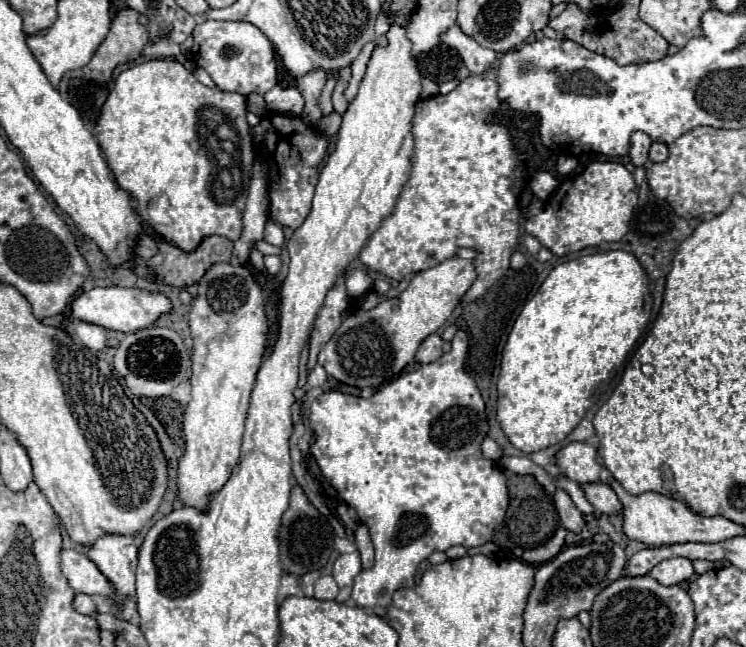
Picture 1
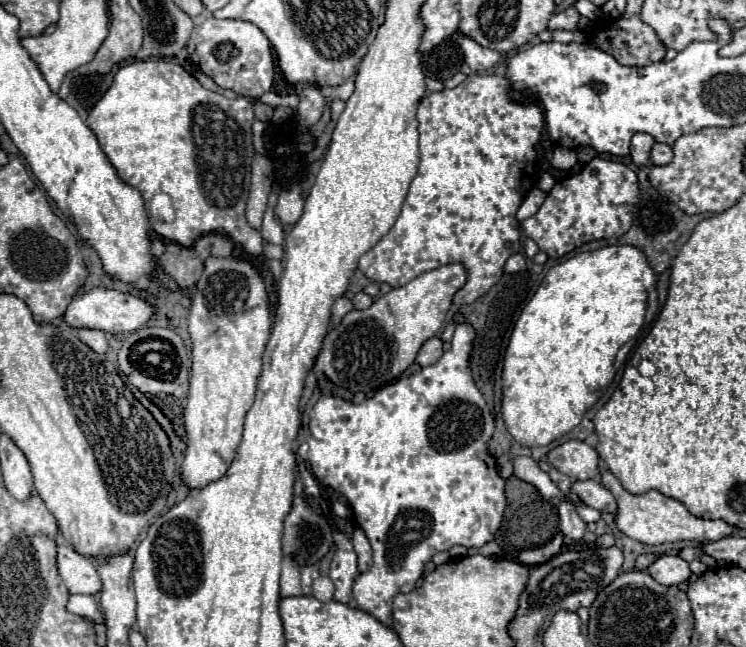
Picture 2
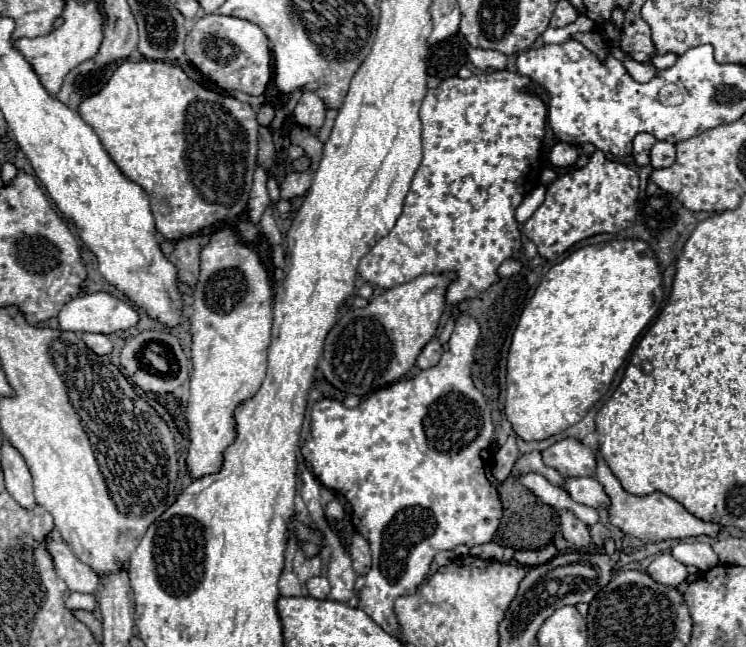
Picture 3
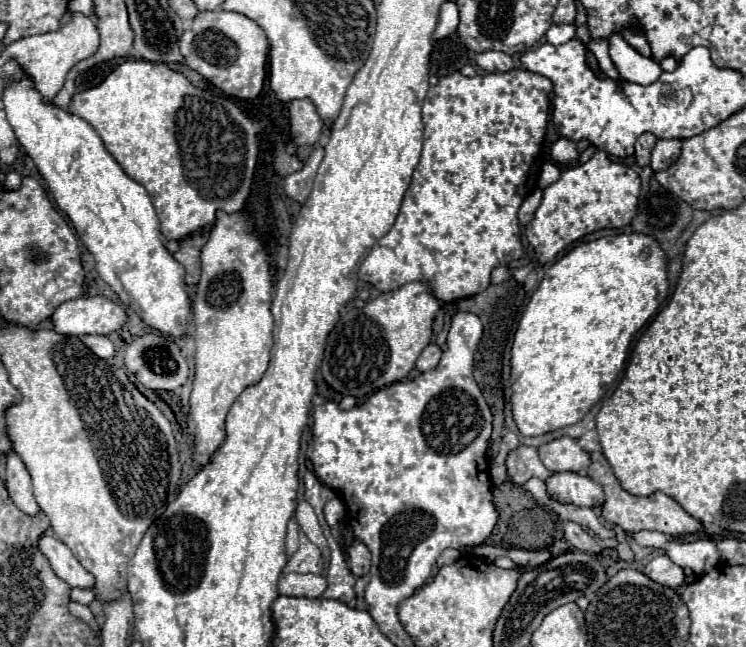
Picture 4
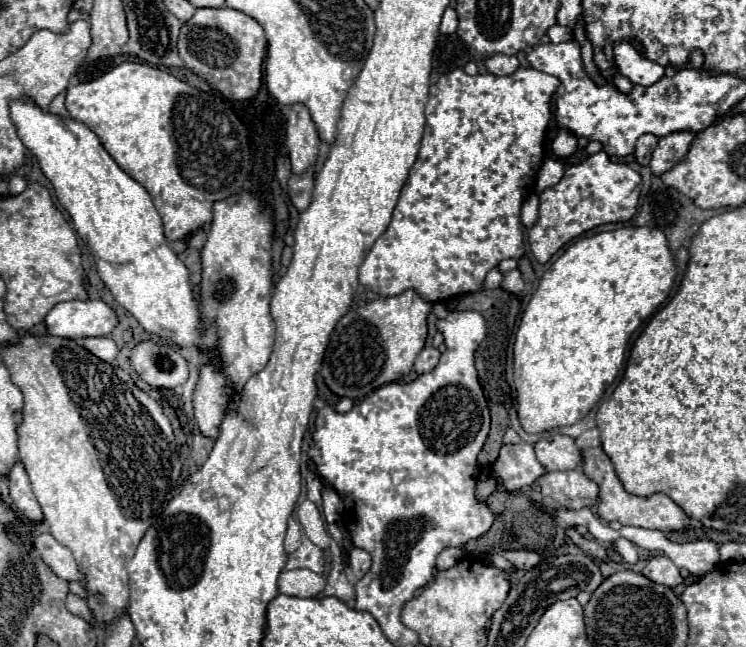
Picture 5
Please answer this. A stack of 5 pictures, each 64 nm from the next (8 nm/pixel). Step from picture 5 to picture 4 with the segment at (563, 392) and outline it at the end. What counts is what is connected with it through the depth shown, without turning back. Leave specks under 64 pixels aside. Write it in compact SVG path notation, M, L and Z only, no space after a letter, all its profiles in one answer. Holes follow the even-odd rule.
M618 234L618 236L606 236L594 242L586 242L576 246L572 252L568 252L564 258L560 258L542 278L540 286L536 288L536 292L532 294L528 306L524 308L524 314L520 318L518 330L514 334L514 344L512 344L512 358L510 358L510 382L512 382L512 418L520 430L522 436L542 436L548 434L552 430L560 430L564 426L572 426L576 422L580 422L588 410L606 394L606 388L614 382L616 374L620 372L620 368L626 362L628 356L628 348L632 342L632 336L658 312L660 304L666 300L668 296L668 280L666 280L666 258L662 248L658 246L658 242L646 234Z

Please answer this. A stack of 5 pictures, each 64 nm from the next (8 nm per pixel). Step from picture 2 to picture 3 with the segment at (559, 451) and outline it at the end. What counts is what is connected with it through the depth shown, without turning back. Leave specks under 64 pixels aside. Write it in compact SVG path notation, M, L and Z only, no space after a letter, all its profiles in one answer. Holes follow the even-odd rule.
M564 438L542 452L548 466L558 470L562 476L594 476L596 474L596 454L592 448L584 446L576 438Z

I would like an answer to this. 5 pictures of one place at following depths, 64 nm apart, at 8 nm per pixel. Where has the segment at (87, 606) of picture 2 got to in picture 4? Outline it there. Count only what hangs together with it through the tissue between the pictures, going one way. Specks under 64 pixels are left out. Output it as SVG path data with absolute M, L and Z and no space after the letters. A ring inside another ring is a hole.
M74 588L72 594L70 594L70 600L72 600L72 602L84 604L84 606L90 606L90 604L92 604L92 598L94 598L94 590L80 590L80 588Z

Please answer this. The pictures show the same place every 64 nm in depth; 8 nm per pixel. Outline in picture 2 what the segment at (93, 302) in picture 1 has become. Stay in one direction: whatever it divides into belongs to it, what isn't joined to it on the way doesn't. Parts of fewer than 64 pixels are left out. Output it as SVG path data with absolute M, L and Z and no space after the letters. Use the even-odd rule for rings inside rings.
M92 288L90 292L84 292L82 296L74 298L66 312L64 312L64 322L74 328L98 328L106 332L134 332L146 326L150 316L154 314L154 306L146 302L144 298L120 290L108 290L108 288Z

